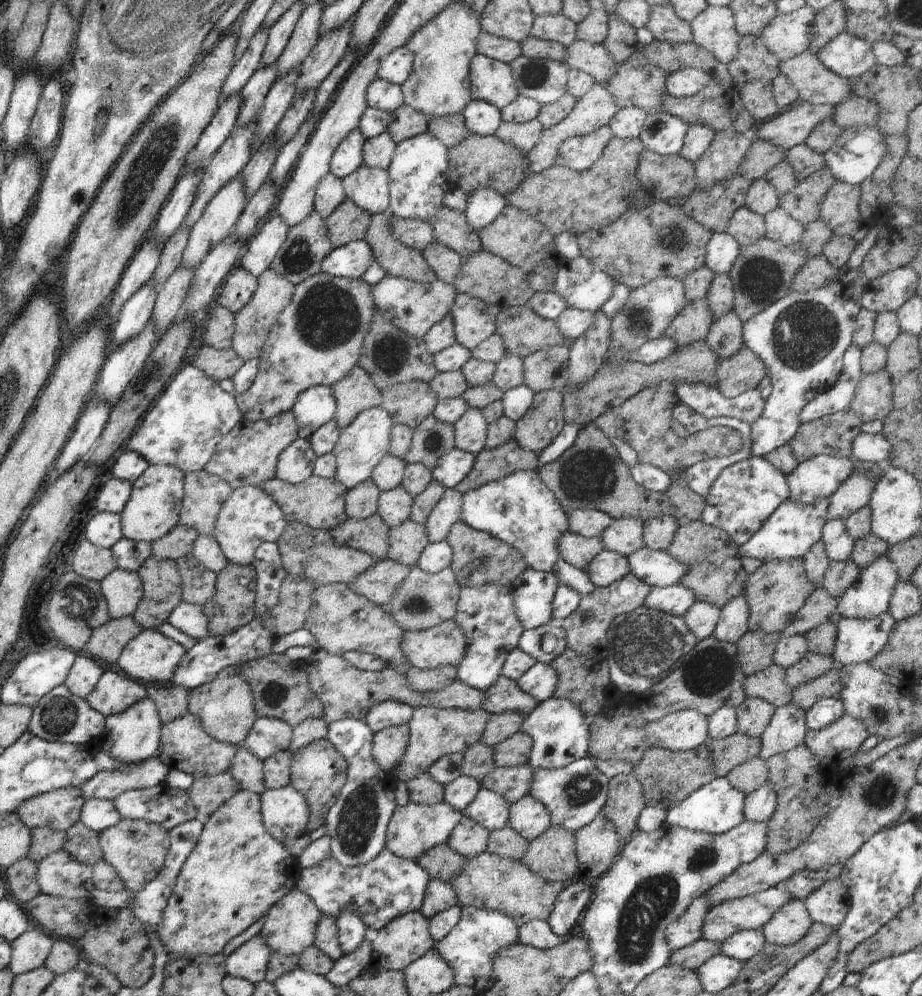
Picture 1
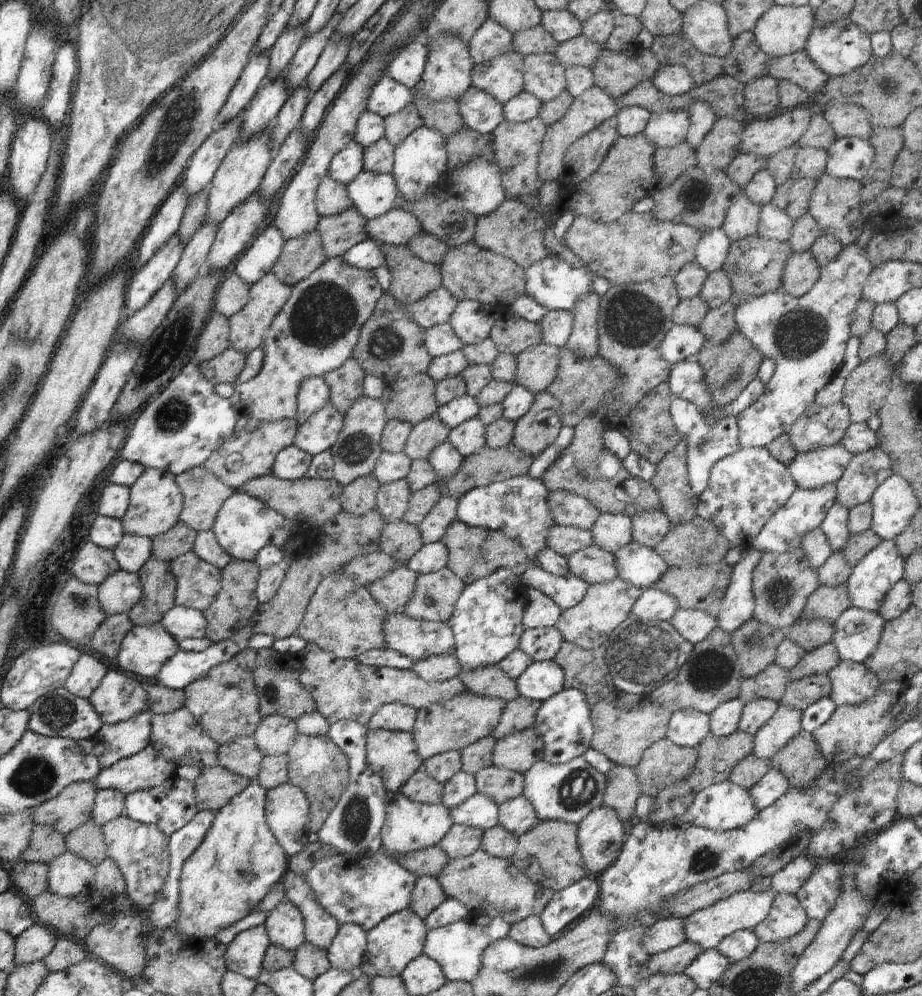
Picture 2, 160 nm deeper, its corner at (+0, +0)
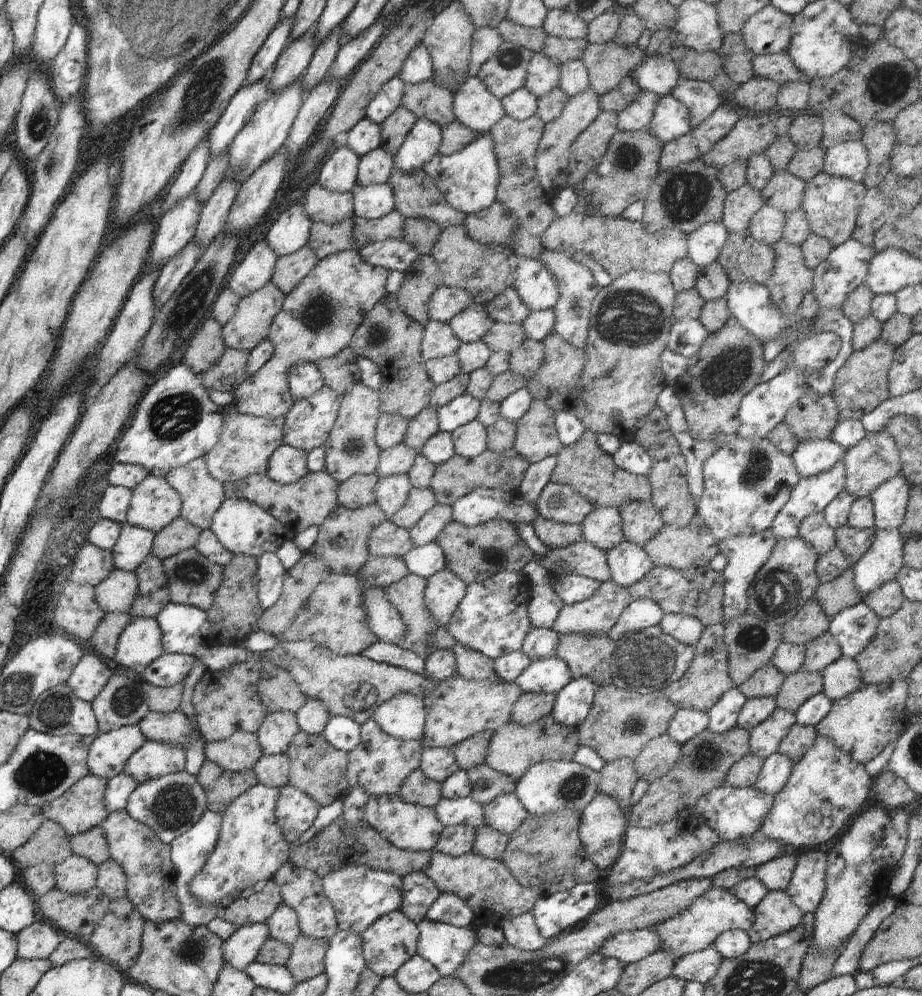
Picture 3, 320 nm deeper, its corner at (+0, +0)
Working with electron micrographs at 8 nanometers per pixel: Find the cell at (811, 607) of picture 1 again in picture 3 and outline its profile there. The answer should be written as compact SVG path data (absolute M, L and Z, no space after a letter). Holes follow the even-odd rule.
M849 566L834 580L820 583L814 599L823 608L825 615L831 619L841 610L862 603L863 597L854 584L853 567Z

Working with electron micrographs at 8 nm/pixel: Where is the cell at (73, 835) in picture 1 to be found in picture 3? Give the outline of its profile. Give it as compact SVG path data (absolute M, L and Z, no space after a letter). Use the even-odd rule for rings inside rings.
M97 826L69 838L74 855L92 861L96 866L111 858L104 829Z

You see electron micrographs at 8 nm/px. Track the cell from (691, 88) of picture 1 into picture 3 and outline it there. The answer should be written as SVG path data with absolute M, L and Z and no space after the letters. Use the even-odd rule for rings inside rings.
M668 55L644 57L630 76L642 90L652 91L659 97L670 95L680 77L676 63Z

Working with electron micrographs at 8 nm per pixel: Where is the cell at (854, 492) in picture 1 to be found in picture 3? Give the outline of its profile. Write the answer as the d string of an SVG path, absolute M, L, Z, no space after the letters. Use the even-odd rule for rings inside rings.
M885 430L874 434L866 433L857 445L847 449L843 458L846 471L845 489L855 499L870 496L882 483L900 475L900 451L894 439Z

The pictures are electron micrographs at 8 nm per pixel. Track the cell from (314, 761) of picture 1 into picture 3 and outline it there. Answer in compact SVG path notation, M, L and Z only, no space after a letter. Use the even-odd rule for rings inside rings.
M299 730L286 753L292 764L290 784L315 800L320 809L347 795L350 787L347 779L347 754L334 748L322 735L309 735Z

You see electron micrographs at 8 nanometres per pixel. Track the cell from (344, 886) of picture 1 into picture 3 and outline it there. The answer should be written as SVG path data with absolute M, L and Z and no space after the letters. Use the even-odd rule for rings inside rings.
M343 865L321 878L321 883L332 903L335 919L340 931L352 931L359 935L376 919L398 910L402 902L402 879L397 874L374 870L366 865Z

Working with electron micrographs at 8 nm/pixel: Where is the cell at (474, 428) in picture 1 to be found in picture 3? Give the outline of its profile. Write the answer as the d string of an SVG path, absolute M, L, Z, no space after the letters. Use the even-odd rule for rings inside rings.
M476 418L451 432L456 455L471 459L488 451L485 426Z

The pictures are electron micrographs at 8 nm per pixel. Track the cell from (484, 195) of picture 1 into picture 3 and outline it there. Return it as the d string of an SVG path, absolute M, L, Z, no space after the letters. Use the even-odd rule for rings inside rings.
M476 133L475 139L468 143L461 151L451 155L434 155L422 170L434 179L435 185L440 189L448 204L471 215L489 208L496 201L496 193L499 183L499 164L494 152L493 140L489 133Z

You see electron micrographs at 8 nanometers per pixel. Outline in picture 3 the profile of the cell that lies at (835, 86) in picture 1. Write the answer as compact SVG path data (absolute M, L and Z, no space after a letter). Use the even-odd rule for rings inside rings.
M785 52L771 55L753 55L751 67L754 77L770 79L780 85L790 81L810 82L810 78L797 70L796 65Z

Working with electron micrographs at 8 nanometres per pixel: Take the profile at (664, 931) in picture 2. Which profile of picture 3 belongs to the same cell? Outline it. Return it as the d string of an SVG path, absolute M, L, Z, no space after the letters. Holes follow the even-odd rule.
M652 928L634 929L610 936L600 946L599 953L627 965L659 950L659 938Z

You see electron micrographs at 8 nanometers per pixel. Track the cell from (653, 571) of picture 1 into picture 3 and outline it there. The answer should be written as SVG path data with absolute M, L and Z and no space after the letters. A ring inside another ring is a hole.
M626 540L607 552L607 563L611 581L625 588L643 579L654 567L642 546Z

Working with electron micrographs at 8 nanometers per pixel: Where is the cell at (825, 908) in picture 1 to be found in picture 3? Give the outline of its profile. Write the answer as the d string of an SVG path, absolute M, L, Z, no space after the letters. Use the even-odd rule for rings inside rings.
M818 848L804 852L797 858L790 884L785 891L804 913L813 913L824 896L826 861L827 854Z

